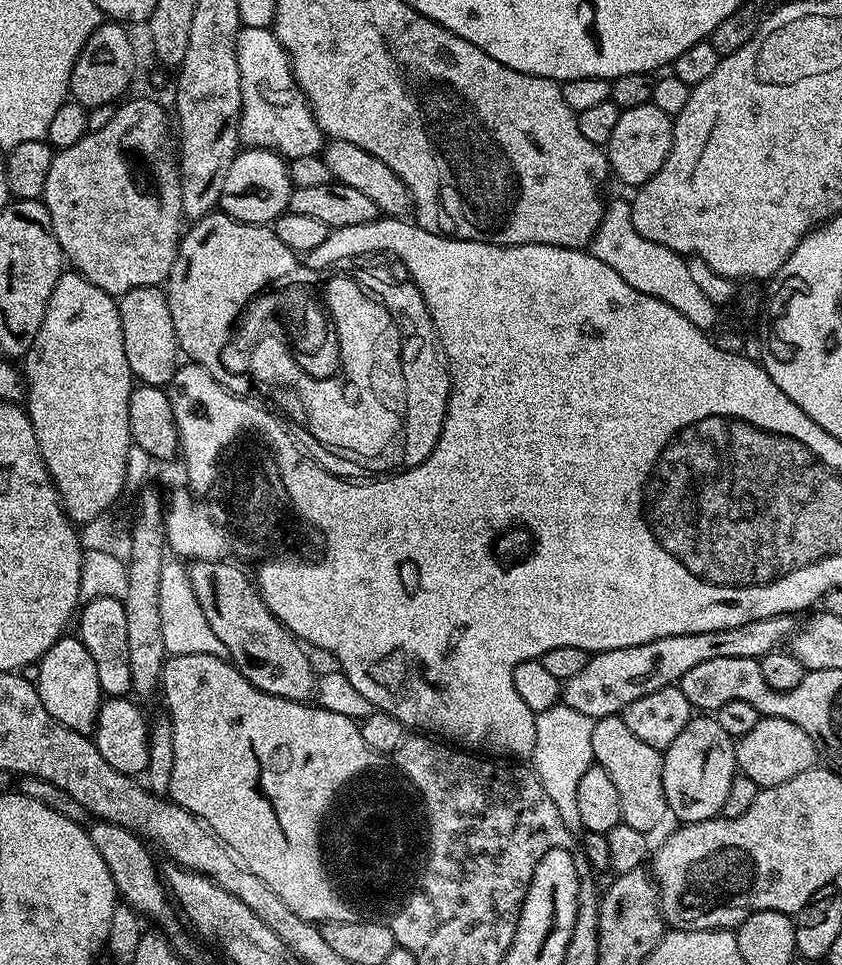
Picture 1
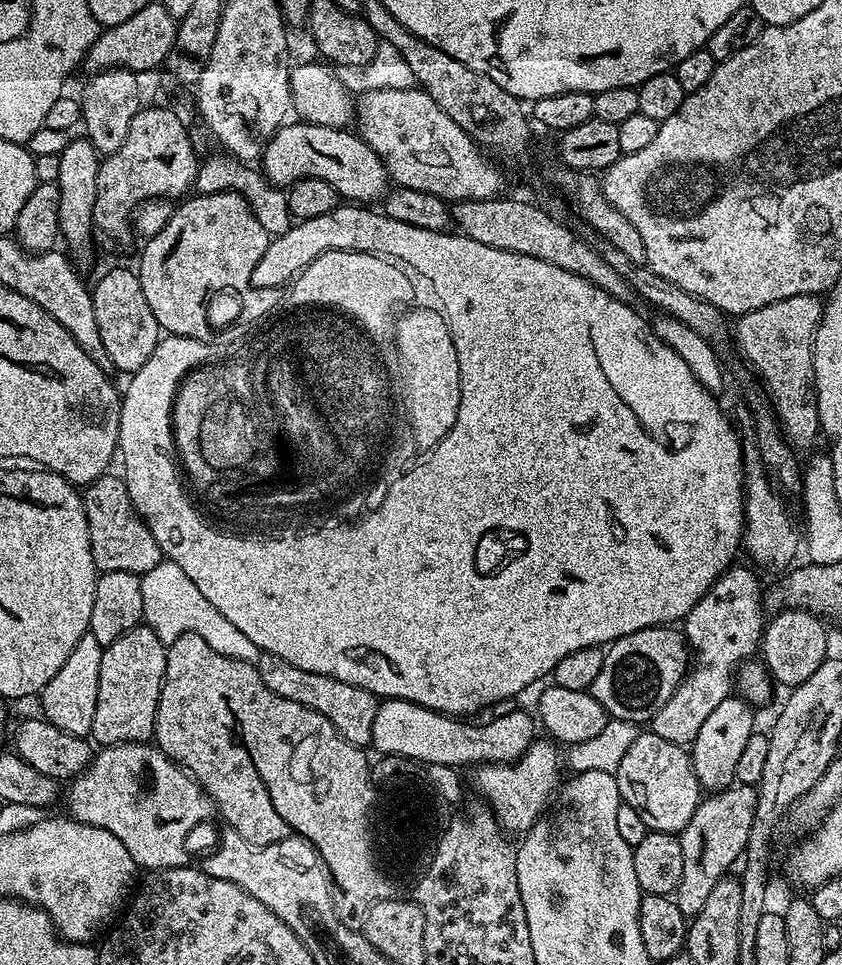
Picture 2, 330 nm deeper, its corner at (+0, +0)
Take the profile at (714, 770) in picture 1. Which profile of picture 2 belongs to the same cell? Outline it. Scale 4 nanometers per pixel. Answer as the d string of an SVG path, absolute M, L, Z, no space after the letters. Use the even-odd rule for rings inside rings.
M733 694L727 696L706 717L706 723L702 726L702 730L698 730L698 738L690 745L692 765L701 789L723 790L735 781L738 757L746 747L746 742L750 742L752 733L757 727L752 712L754 712L753 705L739 695Z

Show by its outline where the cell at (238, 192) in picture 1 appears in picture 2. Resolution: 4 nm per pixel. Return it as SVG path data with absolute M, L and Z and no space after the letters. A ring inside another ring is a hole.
M288 122L280 127L264 147L262 171L271 184L291 186L300 180L305 180L307 176L322 178L330 182L330 186L334 186L337 194L348 202L376 202L372 200L379 201L389 191L390 177L382 158L378 158L378 154L374 154L374 150L370 150L370 146L366 146L366 142L355 131L303 122L292 123Z

